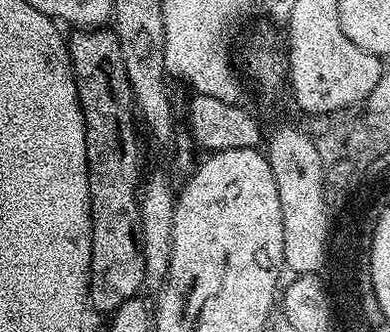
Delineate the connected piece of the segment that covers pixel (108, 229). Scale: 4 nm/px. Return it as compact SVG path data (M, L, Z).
M79 29L74 32L75 36L70 36L69 50L71 52L71 64L73 65L73 73L75 74L75 80L77 81L77 93L79 94L79 104L83 110L83 116L85 117L85 153L87 154L87 172L89 173L89 197L91 198L91 285L89 288L89 303L92 308L95 307L99 311L104 313L110 313L116 311L121 305L125 305L125 301L136 298L144 290L145 284L143 278L145 277L145 257L143 256L143 248L139 241L139 201L141 198L141 175L139 179L139 143L135 140L135 127L137 131L137 108L135 106L135 98L131 92L131 86L129 85L129 73L125 69L125 57L121 57L121 45L119 44L119 37L111 29Z

